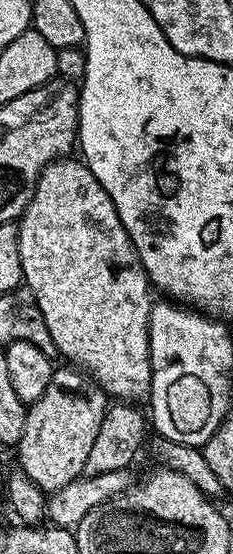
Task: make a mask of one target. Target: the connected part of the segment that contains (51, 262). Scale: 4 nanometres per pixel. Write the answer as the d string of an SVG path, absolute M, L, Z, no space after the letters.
M64 157L50 163L41 174L39 174L39 184L35 186L35 192L31 198L31 204L23 212L18 220L19 228L19 256L21 257L21 269L23 270L23 283L37 297L37 305L41 309L41 317L45 317L45 325L49 328L49 337L53 337L53 345L56 352L64 355L68 364L74 365L78 370L88 374L102 391L115 401L130 401L139 405L150 396L151 393L151 358L149 357L149 313L153 302L153 288L148 280L145 269L139 260L137 249L129 237L129 233L121 225L121 217L117 217L117 209L105 193L101 181L93 177L93 173L88 169L86 163L75 157Z

